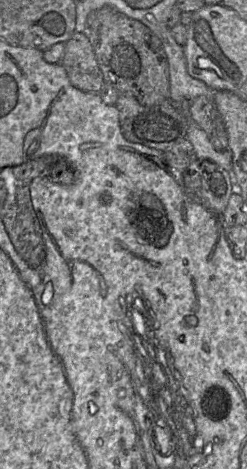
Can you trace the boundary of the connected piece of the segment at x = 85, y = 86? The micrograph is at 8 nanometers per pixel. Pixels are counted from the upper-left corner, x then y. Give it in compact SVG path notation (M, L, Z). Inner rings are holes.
M74 32L65 42L60 64L72 86L86 93L98 94L104 84L92 45L83 32Z

